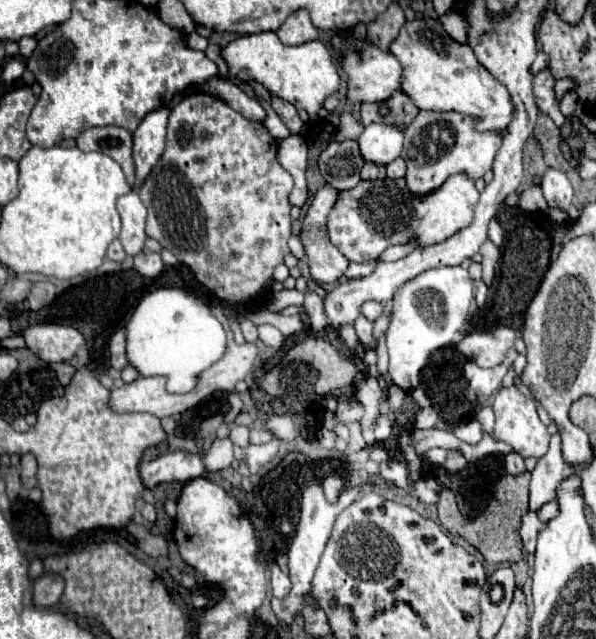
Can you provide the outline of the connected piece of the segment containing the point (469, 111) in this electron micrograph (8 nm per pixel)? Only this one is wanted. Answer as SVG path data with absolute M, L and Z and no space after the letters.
M414 19L402 25L398 39L390 43L390 53L402 63L402 91L418 109L428 111L458 111L462 115L478 117L476 129L496 129L506 133L512 119L514 105L506 87L496 81L474 57L466 43L458 43L446 35L436 19Z

